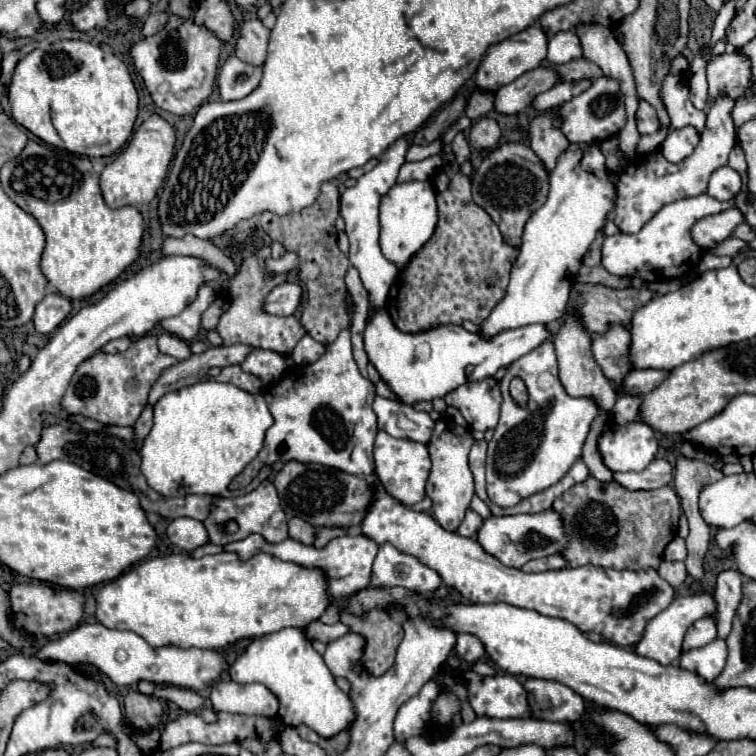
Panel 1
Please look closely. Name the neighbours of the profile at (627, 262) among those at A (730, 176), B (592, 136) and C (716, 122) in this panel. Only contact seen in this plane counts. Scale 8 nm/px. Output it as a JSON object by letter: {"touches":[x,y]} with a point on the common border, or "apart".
{"A":{"touches":[717,198]},"B":"apart","C":{"touches":[659,210]}}

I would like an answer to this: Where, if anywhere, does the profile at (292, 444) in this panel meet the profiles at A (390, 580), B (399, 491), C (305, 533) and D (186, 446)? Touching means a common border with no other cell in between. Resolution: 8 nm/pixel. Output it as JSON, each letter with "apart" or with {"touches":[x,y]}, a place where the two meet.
{"A":"apart","B":{"touches":[372,451]},"C":"apart","D":{"touches":[266,430]}}

